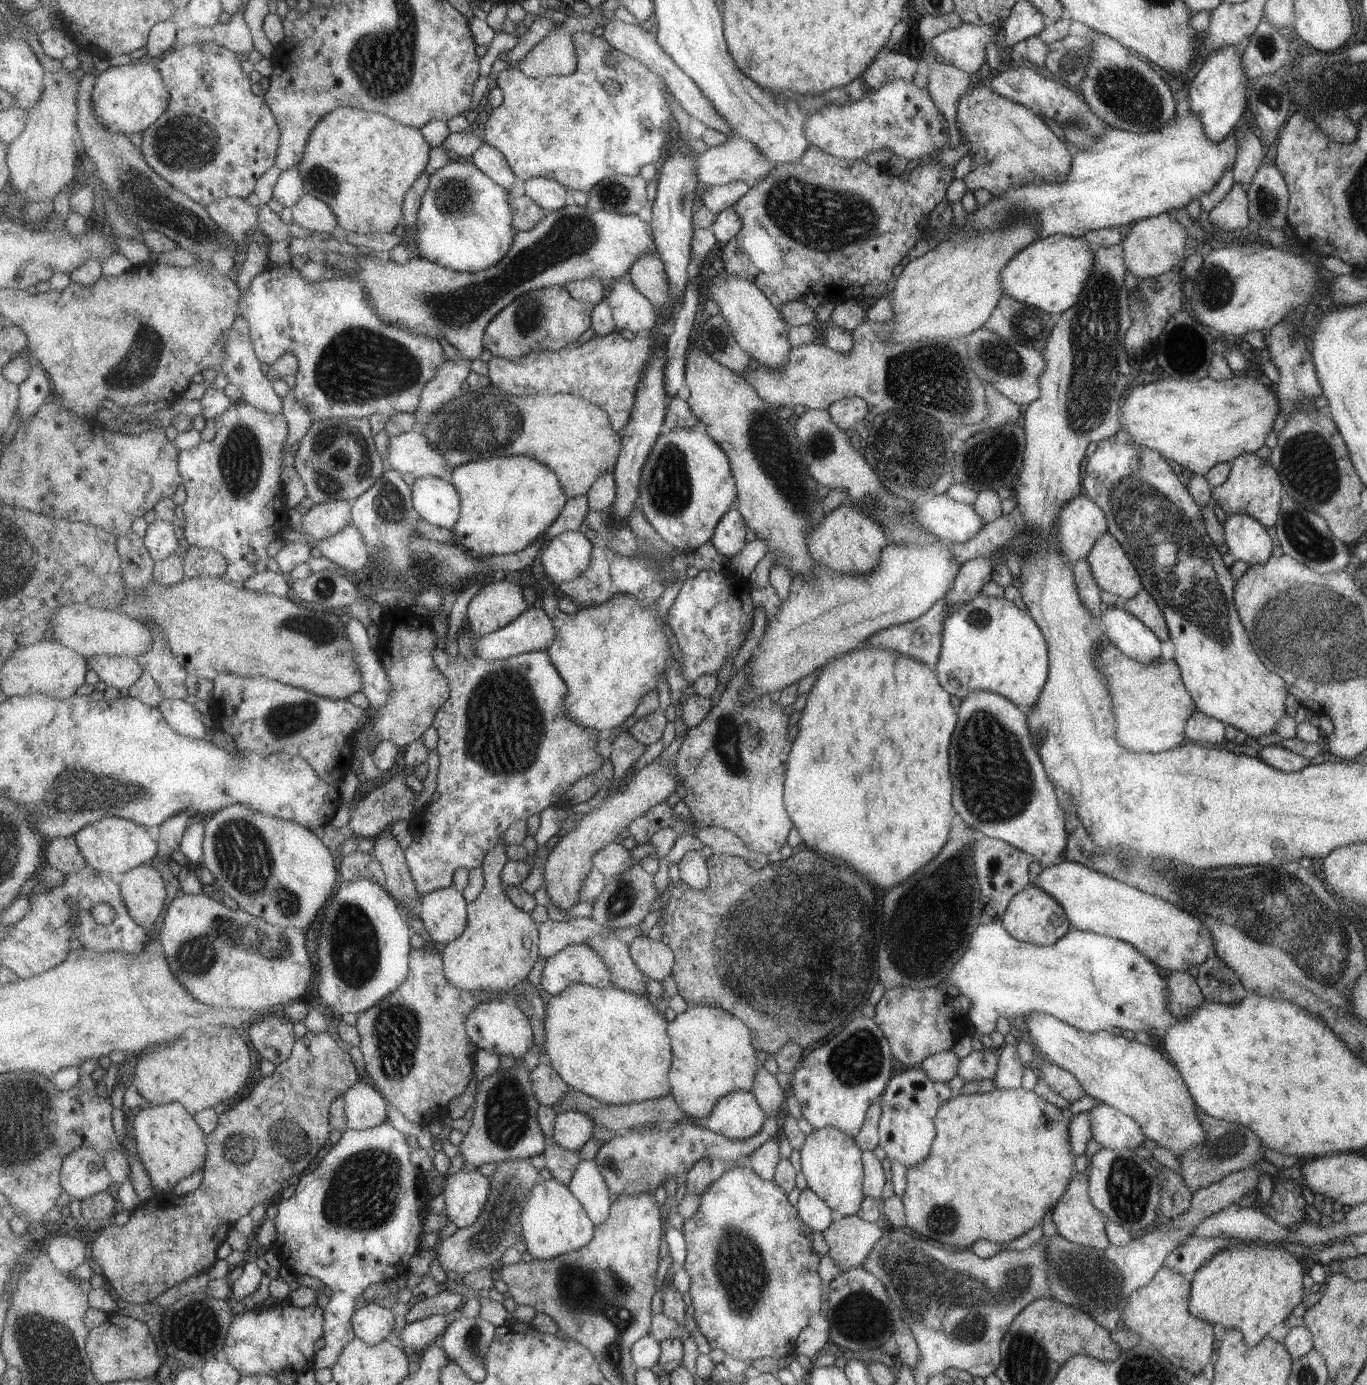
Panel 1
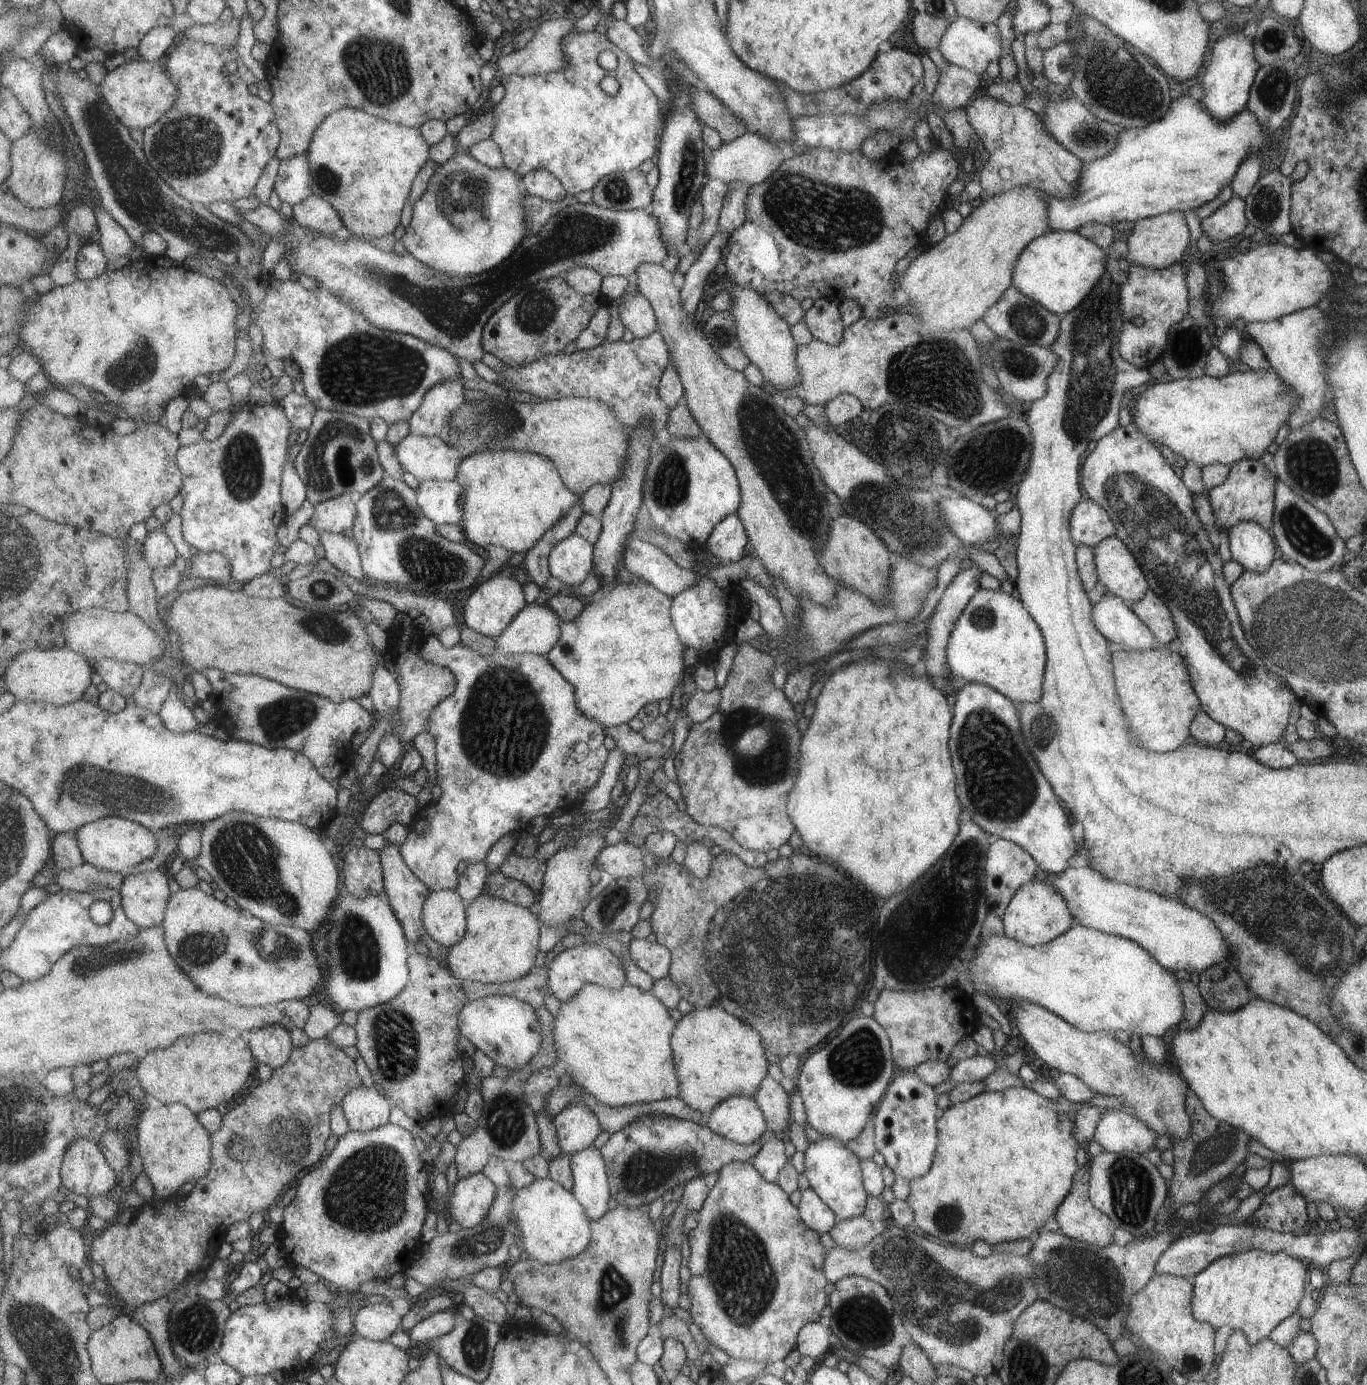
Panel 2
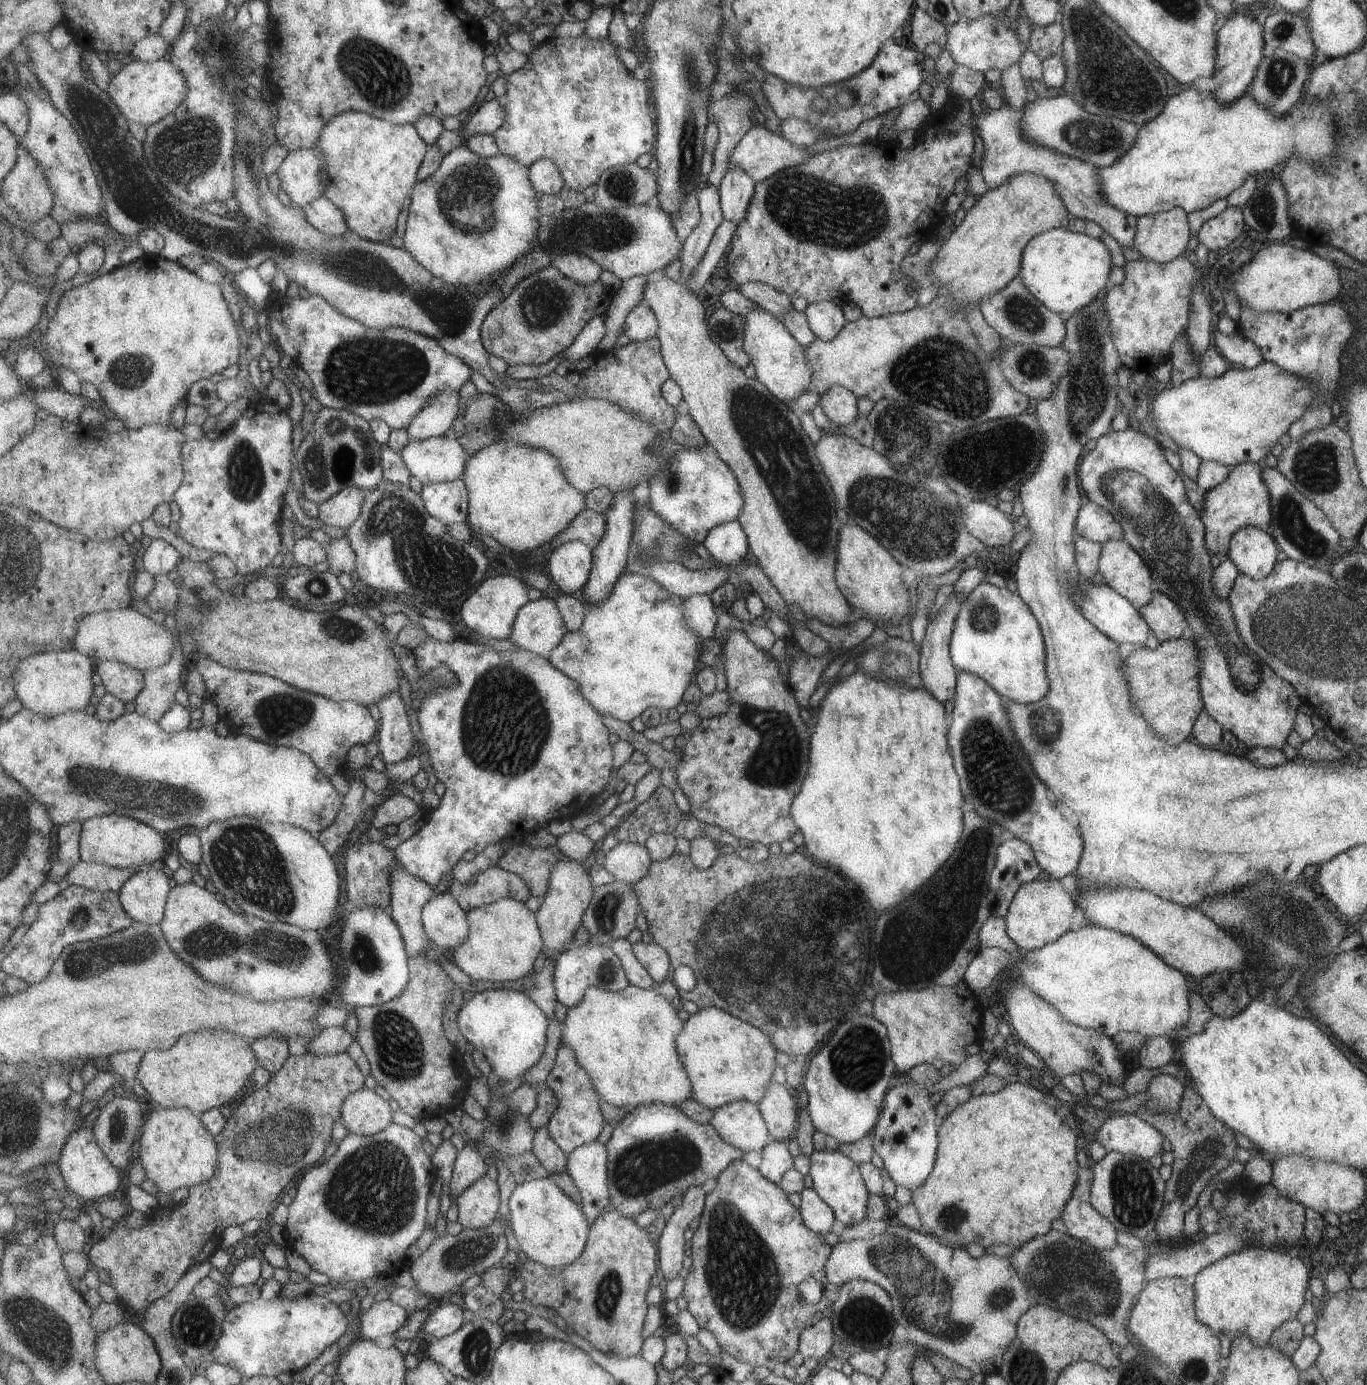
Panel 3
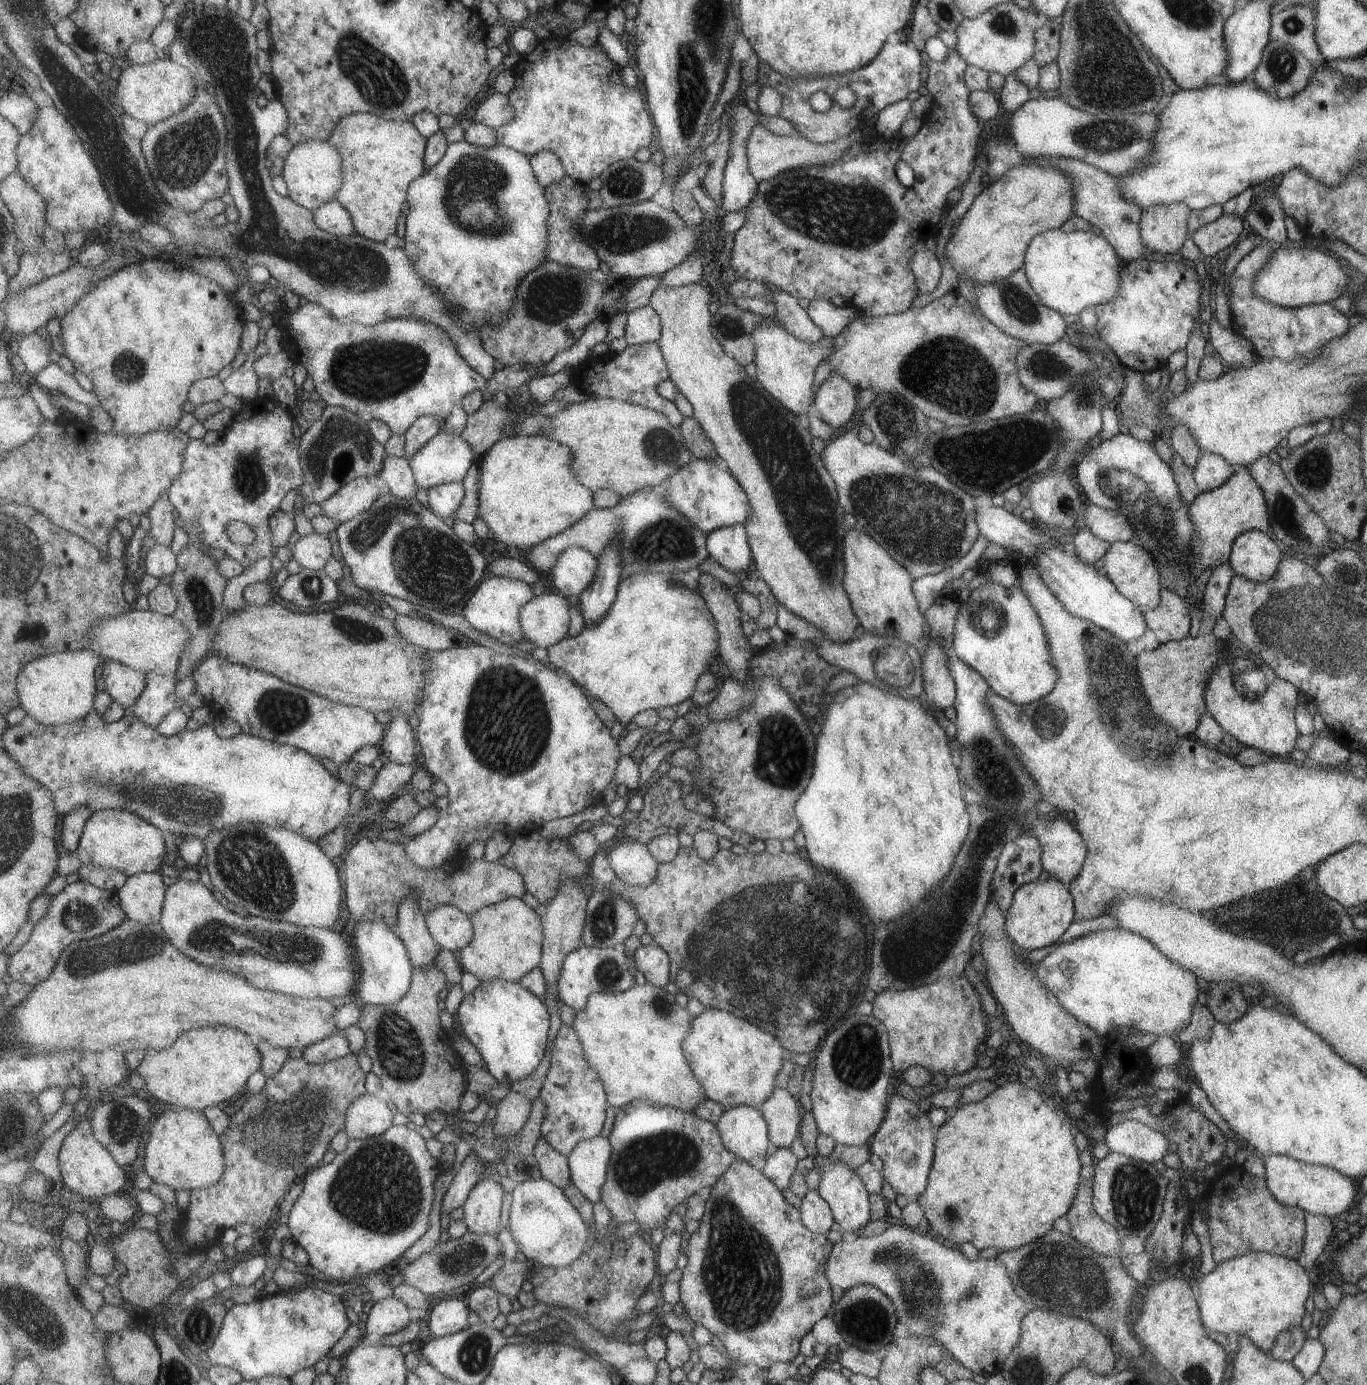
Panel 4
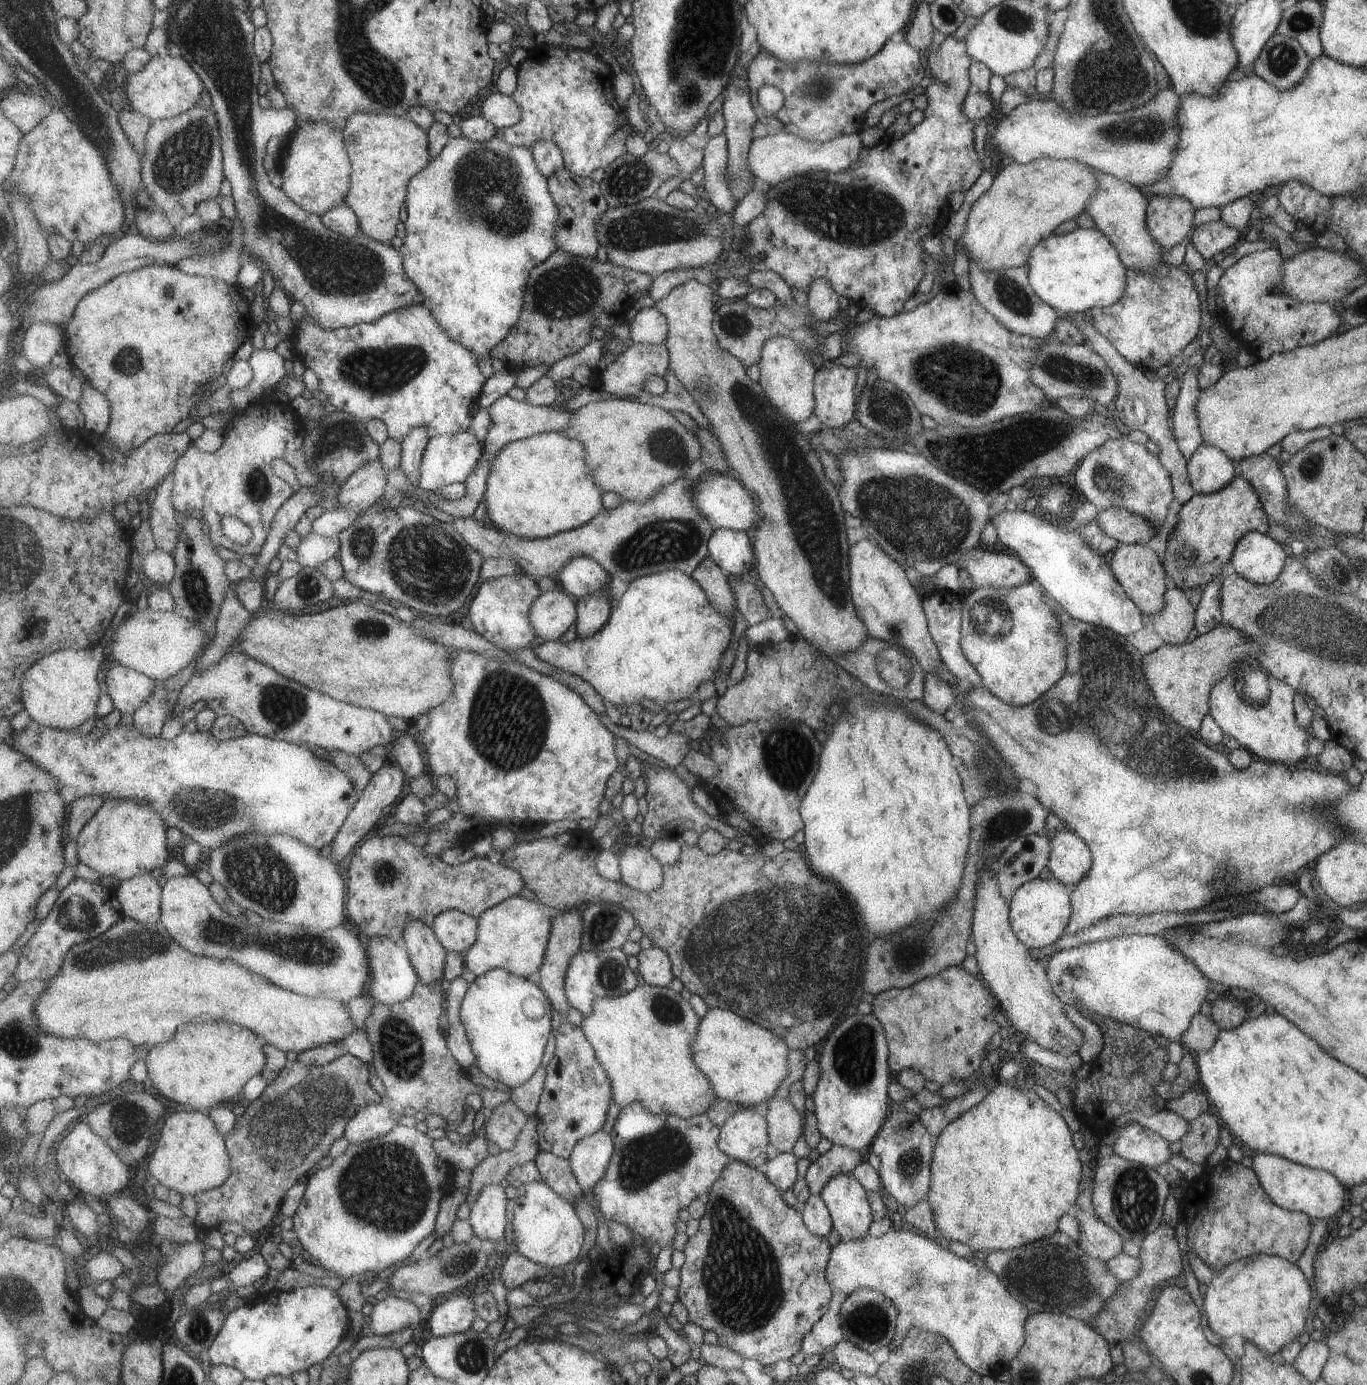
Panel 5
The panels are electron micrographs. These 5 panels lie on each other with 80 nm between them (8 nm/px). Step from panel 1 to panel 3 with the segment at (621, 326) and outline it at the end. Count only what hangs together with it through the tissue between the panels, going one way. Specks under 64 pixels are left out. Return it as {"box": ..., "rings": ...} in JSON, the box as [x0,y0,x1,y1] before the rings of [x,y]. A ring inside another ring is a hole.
{"box":[623,300,660,342],"rings":[[[645,300],[626,318],[623,332],[633,341],[645,342],[658,336],[660,321],[651,305]]]}

